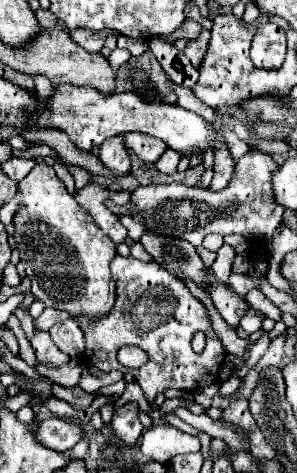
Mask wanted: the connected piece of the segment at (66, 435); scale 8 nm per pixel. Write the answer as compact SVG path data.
M51 416L39 424L37 440L57 452L71 450L79 440L83 440L83 428L69 420Z

